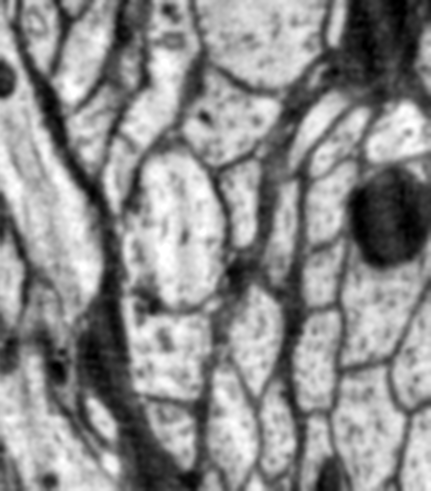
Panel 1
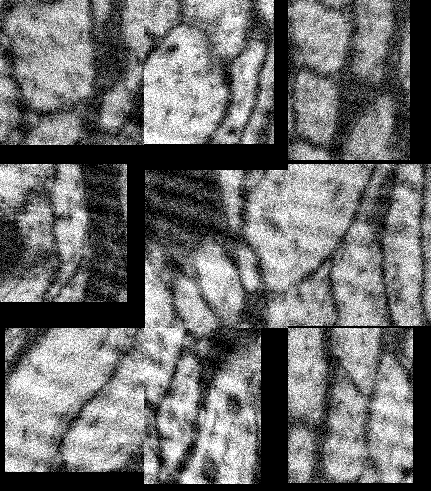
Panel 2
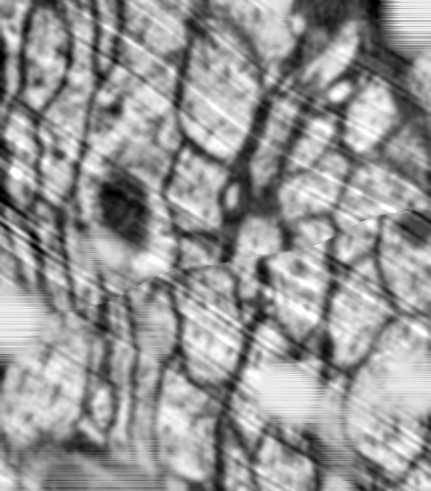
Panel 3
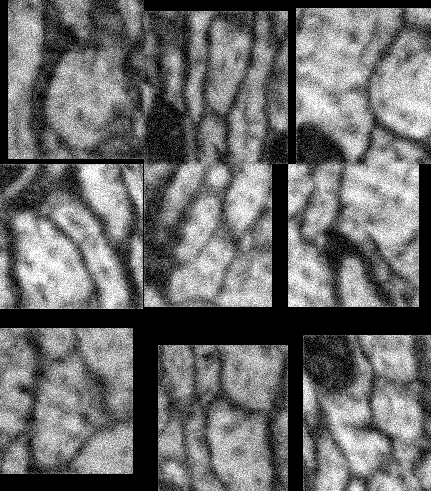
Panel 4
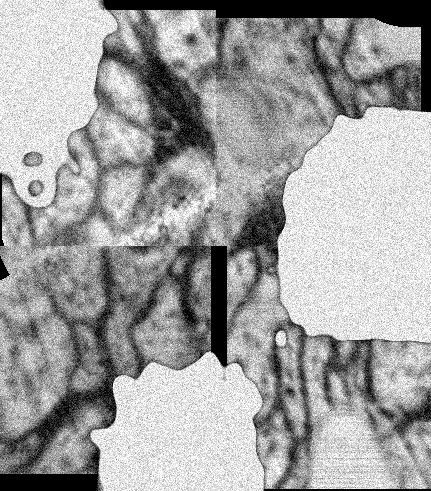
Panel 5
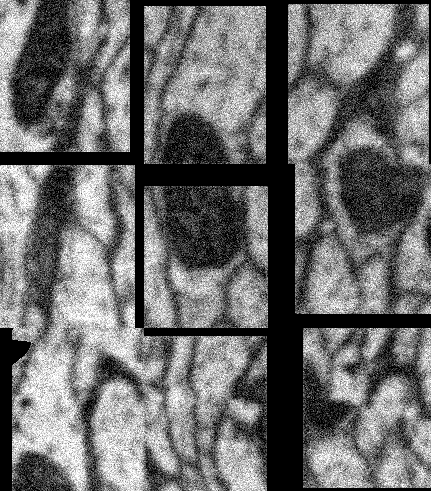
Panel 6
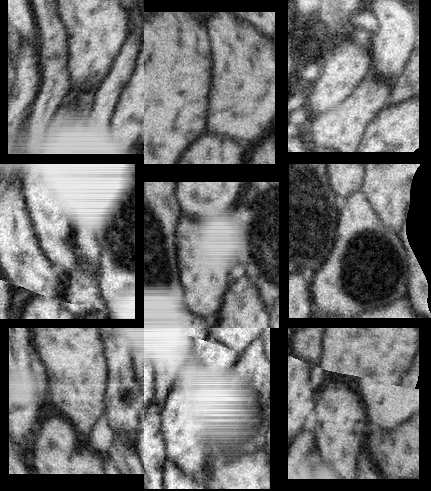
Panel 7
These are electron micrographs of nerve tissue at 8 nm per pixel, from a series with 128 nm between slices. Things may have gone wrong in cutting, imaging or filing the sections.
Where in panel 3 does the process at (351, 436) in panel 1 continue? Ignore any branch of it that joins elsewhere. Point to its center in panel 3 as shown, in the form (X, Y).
(389, 403)

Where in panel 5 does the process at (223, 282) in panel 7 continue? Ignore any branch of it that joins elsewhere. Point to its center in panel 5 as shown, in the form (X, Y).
(223, 214)

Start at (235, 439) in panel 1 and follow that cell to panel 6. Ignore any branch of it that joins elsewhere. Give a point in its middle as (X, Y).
(332, 294)

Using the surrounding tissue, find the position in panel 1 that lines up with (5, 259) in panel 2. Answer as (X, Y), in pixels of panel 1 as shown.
(63, 410)

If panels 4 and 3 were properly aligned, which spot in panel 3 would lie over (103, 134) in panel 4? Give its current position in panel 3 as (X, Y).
(45, 467)

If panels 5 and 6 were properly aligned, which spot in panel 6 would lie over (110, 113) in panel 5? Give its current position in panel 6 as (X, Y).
(422, 111)

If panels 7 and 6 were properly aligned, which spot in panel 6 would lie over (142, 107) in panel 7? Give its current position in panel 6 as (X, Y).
(194, 95)

